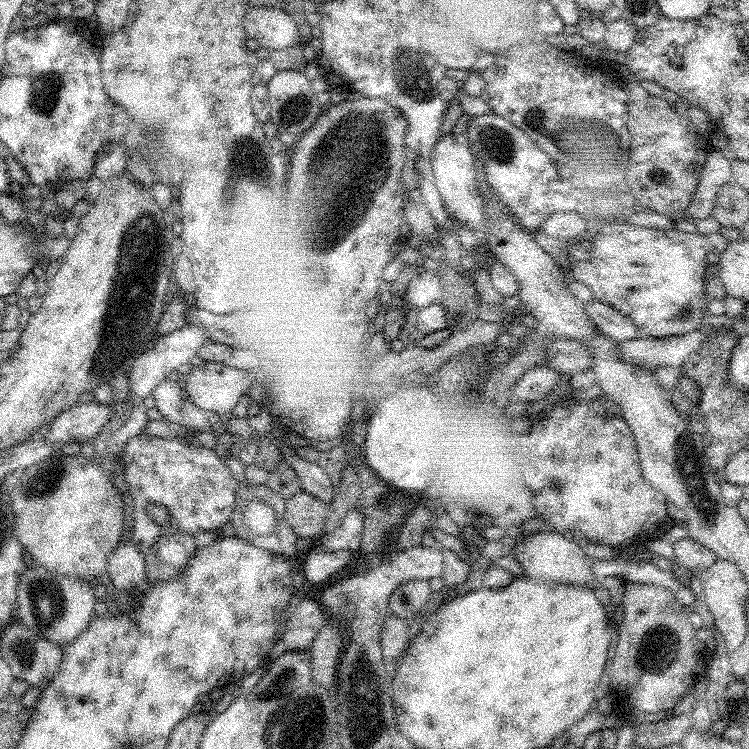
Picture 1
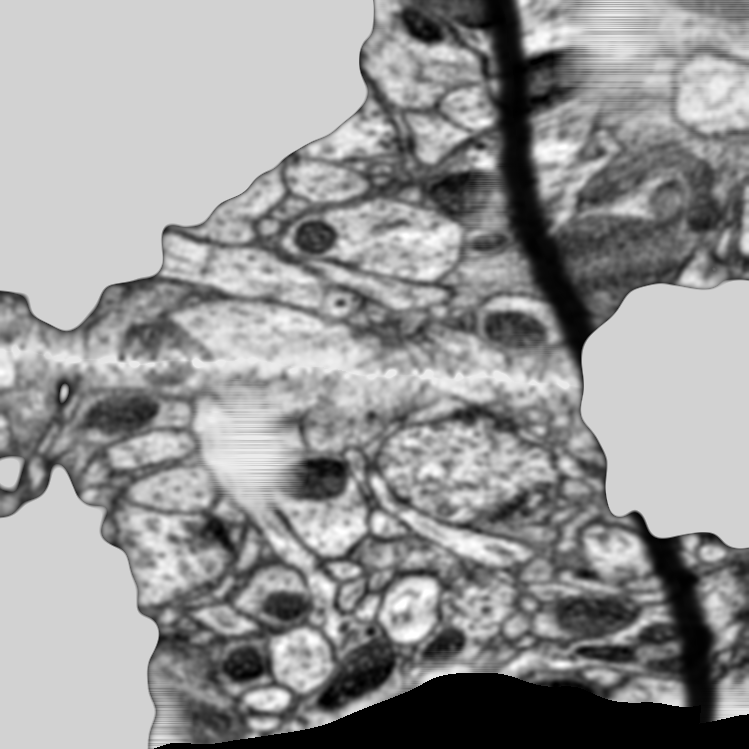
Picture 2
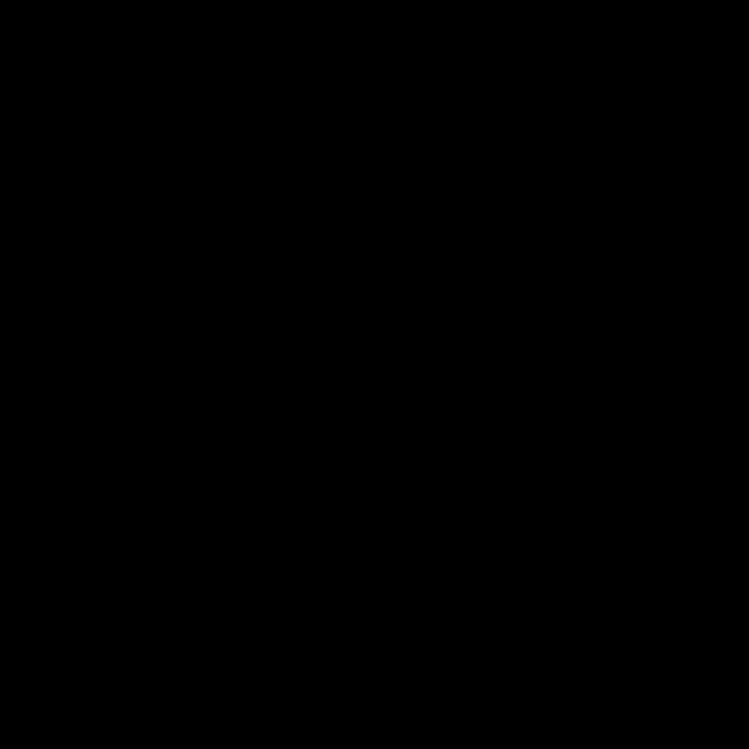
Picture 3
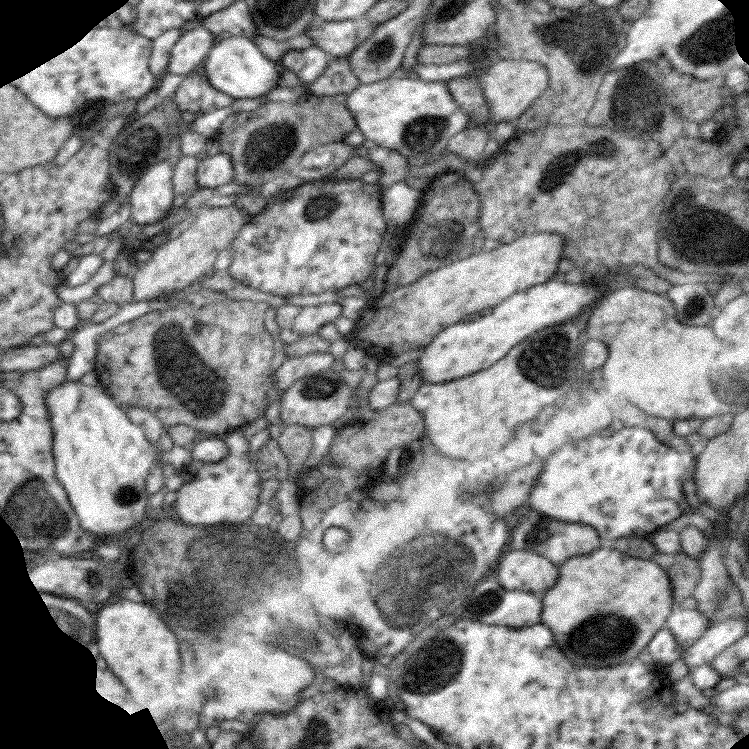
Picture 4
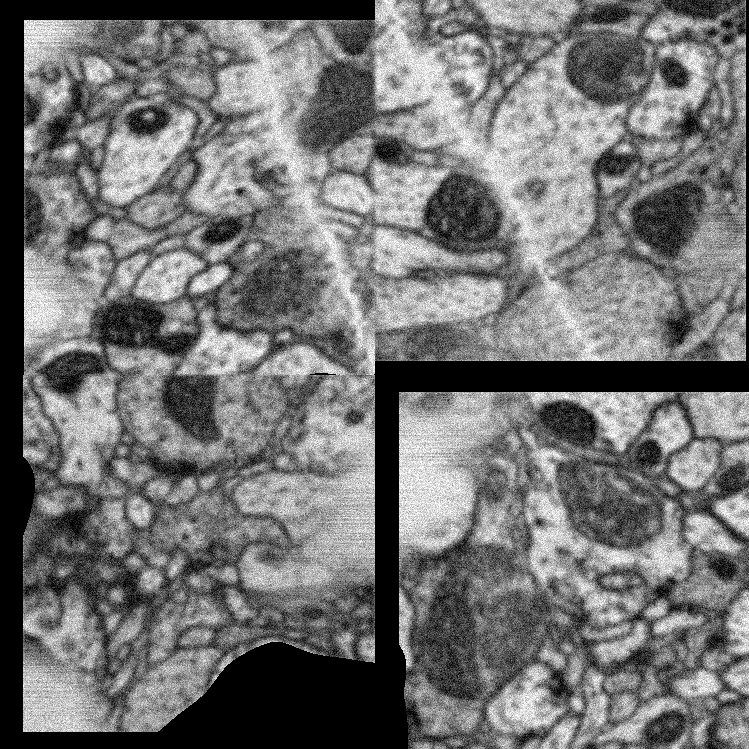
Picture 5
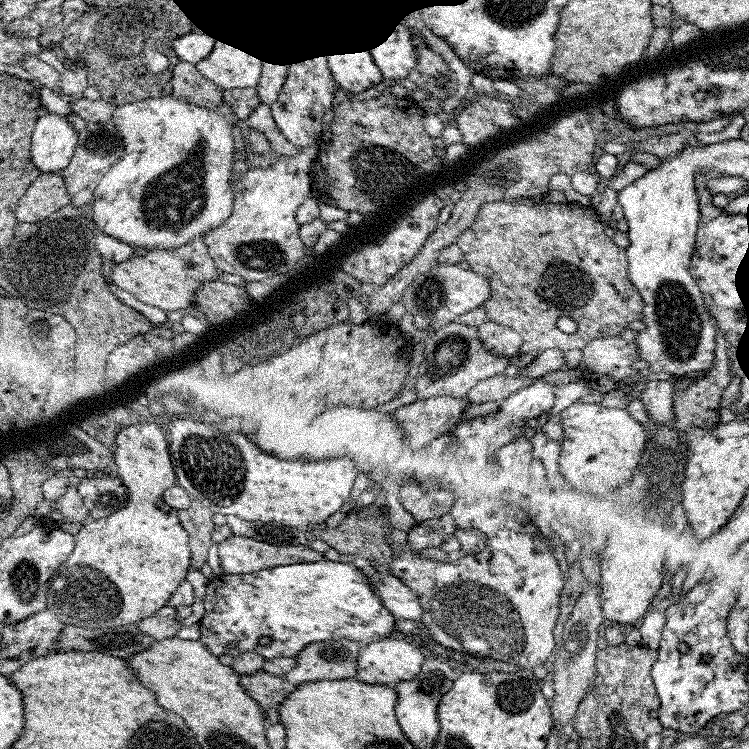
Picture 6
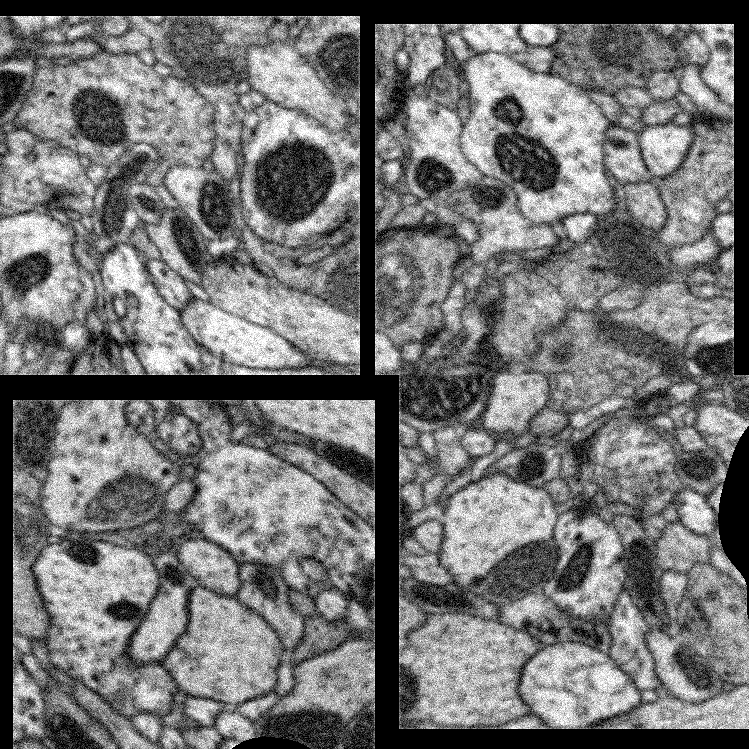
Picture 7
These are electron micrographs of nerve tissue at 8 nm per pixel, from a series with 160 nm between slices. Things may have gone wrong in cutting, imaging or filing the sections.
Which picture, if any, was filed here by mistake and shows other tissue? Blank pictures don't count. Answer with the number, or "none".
1

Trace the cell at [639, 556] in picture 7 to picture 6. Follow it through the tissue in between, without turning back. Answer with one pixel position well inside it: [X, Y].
[55, 266]

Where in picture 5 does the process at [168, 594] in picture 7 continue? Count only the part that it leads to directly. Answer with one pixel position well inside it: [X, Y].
[669, 431]

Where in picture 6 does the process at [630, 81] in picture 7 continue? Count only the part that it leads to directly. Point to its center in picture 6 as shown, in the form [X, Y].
[119, 24]

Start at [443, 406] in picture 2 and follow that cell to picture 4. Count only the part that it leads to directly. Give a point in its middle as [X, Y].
[400, 200]

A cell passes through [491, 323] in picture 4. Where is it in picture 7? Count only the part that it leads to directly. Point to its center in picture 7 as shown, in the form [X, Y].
[225, 336]

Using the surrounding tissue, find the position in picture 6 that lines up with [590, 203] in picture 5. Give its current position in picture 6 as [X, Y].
[115, 472]

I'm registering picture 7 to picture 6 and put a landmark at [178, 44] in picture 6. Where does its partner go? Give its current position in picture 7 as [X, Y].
[561, 36]

